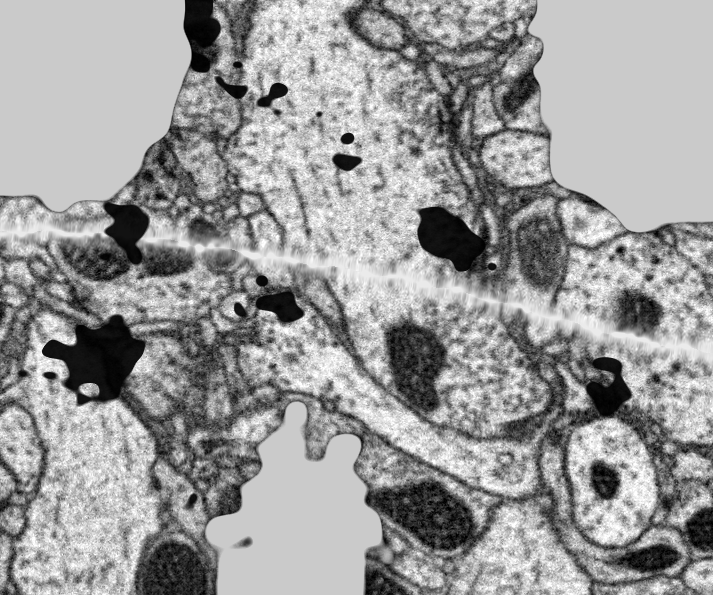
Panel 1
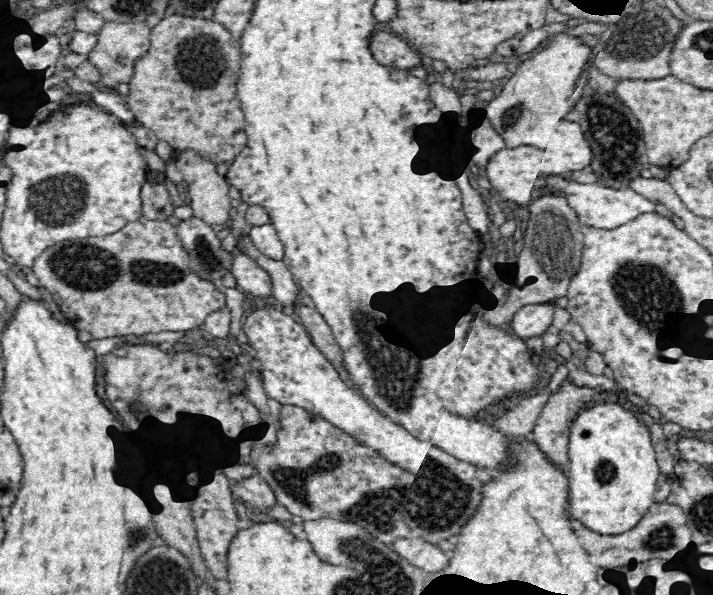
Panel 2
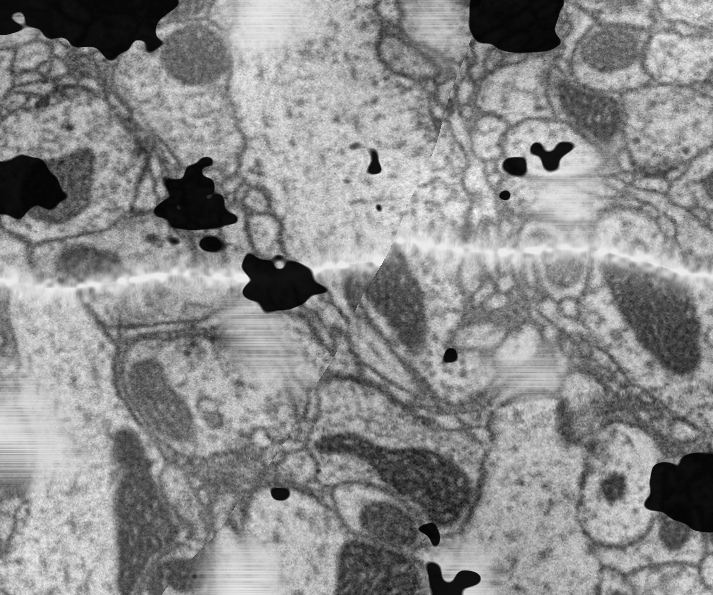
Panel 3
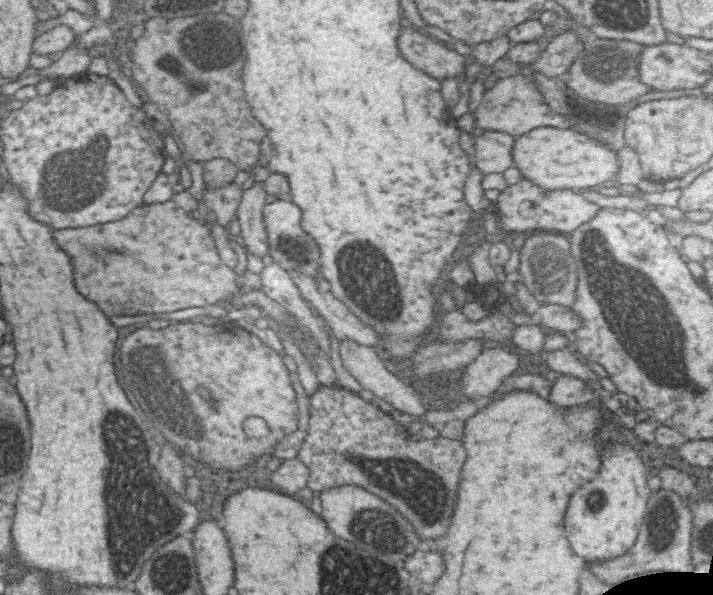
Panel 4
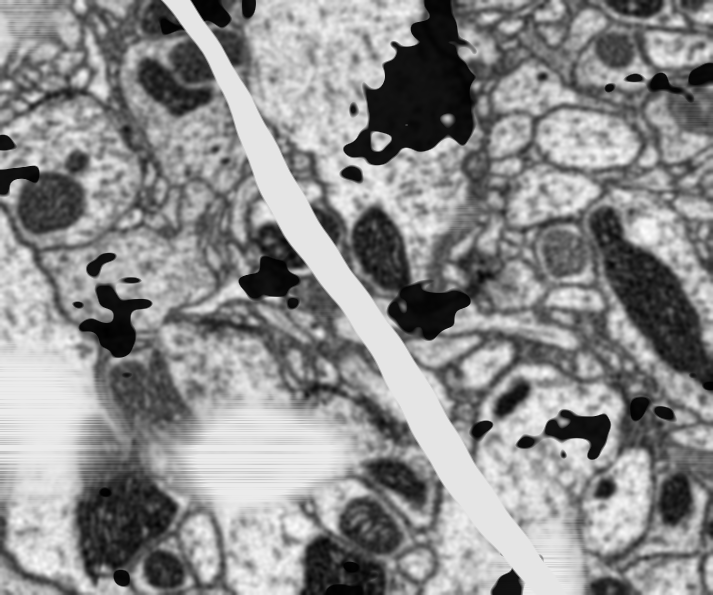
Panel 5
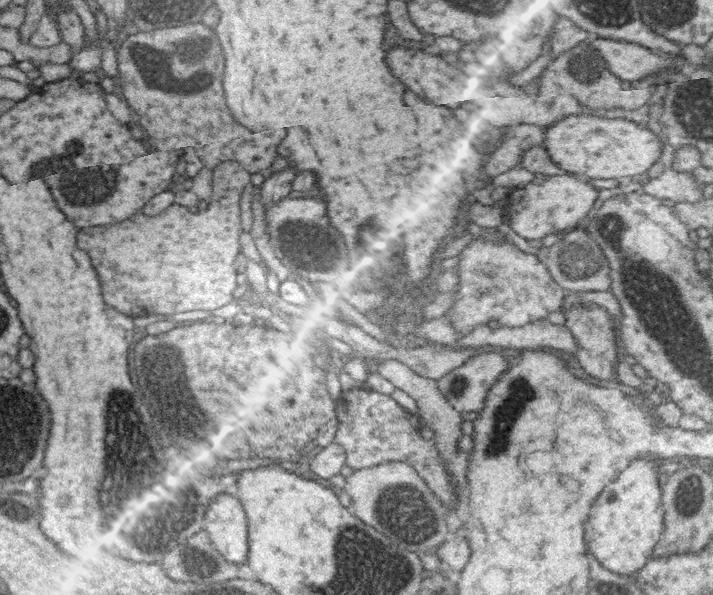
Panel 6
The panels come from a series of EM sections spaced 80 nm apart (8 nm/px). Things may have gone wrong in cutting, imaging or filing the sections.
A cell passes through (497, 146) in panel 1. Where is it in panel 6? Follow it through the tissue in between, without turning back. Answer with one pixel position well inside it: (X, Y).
(597, 147)

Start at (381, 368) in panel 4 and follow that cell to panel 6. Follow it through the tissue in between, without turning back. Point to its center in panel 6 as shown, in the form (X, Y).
(435, 411)

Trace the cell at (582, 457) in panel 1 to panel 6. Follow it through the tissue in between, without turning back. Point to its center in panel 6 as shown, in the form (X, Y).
(626, 523)

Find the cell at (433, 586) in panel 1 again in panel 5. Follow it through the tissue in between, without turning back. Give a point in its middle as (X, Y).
(419, 565)

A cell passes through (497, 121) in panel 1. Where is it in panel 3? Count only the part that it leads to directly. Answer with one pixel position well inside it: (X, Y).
(487, 137)

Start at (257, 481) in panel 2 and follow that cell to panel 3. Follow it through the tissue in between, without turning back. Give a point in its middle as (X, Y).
(299, 466)

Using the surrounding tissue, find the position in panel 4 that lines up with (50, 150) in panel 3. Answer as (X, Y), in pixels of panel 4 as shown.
(65, 140)

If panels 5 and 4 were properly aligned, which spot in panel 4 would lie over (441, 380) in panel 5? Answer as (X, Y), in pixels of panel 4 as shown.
(422, 400)

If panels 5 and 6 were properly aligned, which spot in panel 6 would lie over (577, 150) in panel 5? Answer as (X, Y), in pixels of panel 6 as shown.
(584, 159)

